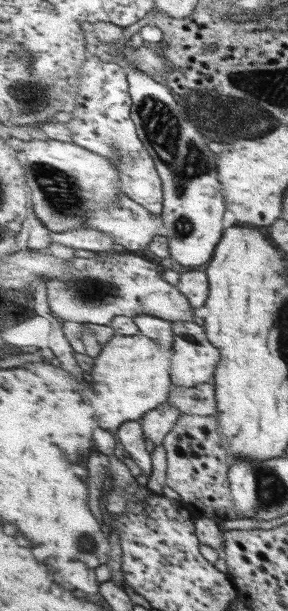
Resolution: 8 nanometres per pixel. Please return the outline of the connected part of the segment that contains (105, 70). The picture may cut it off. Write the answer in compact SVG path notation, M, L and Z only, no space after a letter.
M99 53L89 54L82 67L77 99L76 110L71 112L73 119L65 123L73 132L73 142L108 157L120 171L121 191L154 214L162 215L165 208L164 185L155 169L155 161L137 135L127 71L117 61L105 62L99 59Z

